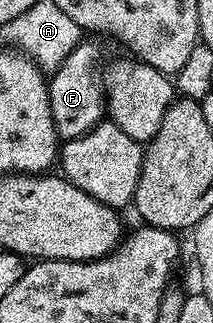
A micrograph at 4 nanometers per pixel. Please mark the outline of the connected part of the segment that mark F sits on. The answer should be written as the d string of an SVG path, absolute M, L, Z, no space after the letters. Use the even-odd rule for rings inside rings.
M92 39L81 40L80 45L74 47L74 51L54 70L48 82L50 115L54 115L56 135L61 142L86 135L106 117L102 77L98 69L96 73L96 60L100 57L100 49L88 40Z

